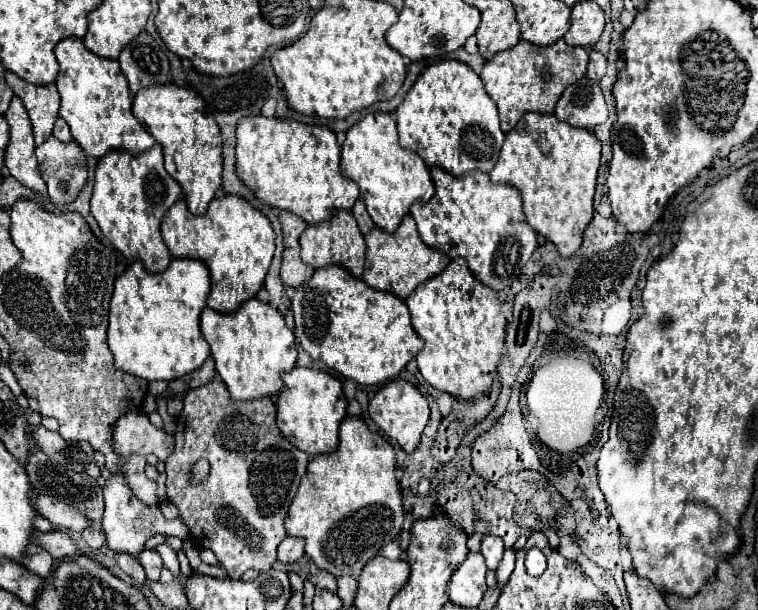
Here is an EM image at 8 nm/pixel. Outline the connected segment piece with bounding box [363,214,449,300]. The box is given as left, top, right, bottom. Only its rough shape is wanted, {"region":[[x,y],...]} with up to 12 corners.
{"region":[[411,214],[365,234],[363,282],[405,300],[443,272]]}

